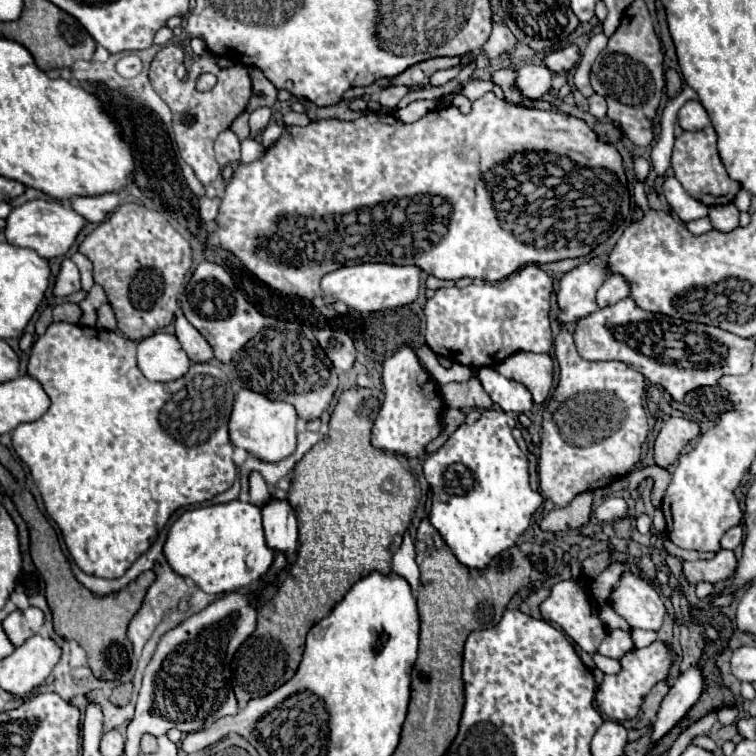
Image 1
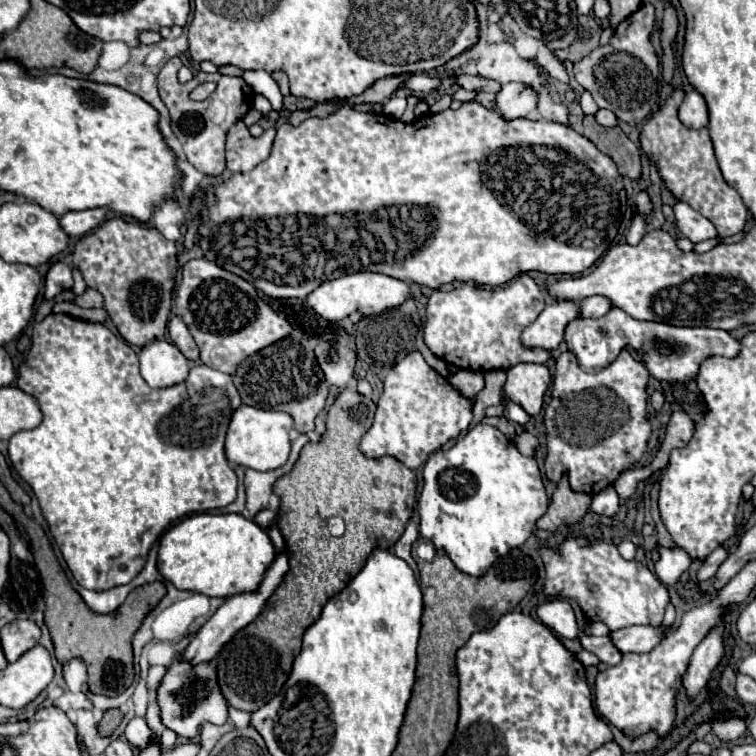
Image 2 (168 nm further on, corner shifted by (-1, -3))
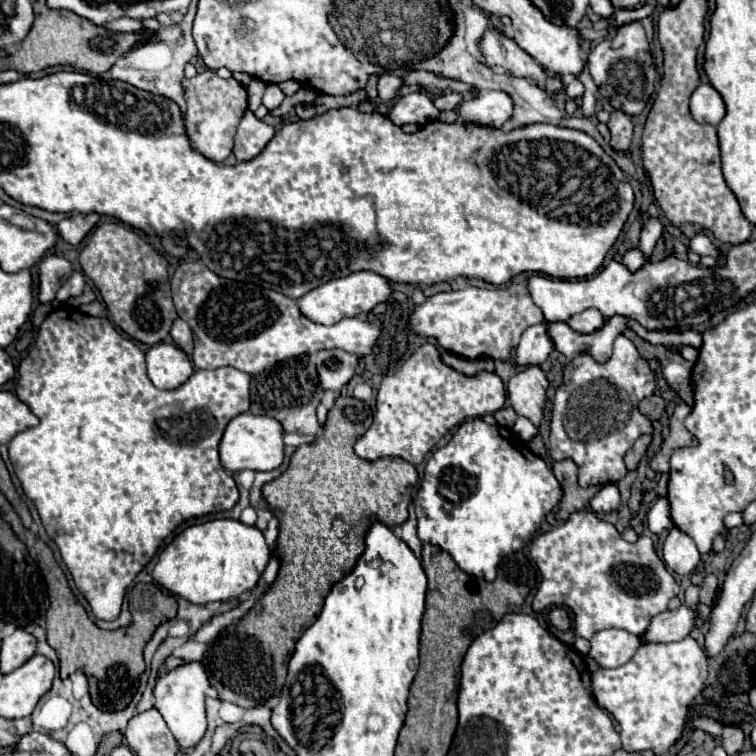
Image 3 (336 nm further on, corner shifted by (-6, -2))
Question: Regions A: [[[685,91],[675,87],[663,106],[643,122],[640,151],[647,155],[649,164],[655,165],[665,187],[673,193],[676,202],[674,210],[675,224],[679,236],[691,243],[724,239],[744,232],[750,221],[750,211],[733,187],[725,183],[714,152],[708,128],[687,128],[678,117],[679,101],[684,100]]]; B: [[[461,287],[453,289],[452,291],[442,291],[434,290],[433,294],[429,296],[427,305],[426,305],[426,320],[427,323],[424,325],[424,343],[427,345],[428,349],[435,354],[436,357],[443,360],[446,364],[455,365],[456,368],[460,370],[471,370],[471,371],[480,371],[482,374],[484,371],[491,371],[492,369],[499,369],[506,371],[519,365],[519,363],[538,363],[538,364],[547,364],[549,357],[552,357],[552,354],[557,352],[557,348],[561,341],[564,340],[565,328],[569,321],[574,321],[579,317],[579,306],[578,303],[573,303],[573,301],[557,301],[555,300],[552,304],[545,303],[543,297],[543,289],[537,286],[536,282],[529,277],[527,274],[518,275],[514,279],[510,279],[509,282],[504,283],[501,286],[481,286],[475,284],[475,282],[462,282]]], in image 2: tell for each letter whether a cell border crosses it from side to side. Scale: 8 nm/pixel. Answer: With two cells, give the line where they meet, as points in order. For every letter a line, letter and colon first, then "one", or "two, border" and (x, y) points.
A: two, border (676, 201), (686, 202), (694, 210), (702, 214), (712, 224), (718, 237)
B: two, border (546, 306), (520, 333), (519, 341), (528, 349), (544, 349), (552, 353)

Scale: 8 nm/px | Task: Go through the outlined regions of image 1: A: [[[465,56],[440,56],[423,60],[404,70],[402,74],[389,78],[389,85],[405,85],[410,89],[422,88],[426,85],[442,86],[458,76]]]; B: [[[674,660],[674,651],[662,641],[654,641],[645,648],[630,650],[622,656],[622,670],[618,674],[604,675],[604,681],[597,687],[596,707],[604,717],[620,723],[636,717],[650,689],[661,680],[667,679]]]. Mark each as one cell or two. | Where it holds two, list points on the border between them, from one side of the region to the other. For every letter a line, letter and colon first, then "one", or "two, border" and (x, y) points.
A: two, border (460, 65), (438, 69), (428, 79), (429, 84)
B: one

